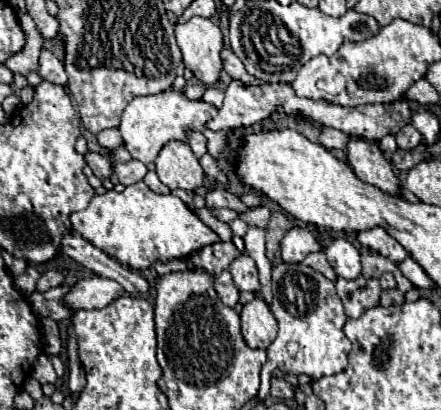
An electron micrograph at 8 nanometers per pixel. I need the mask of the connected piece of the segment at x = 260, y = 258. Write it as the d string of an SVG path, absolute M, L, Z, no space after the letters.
M248 227L248 233L244 235L244 243L248 249L248 255L254 259L258 273L260 273L260 295L266 299L266 303L272 301L272 289L270 289L270 261L266 257L264 249L264 231L258 227Z

